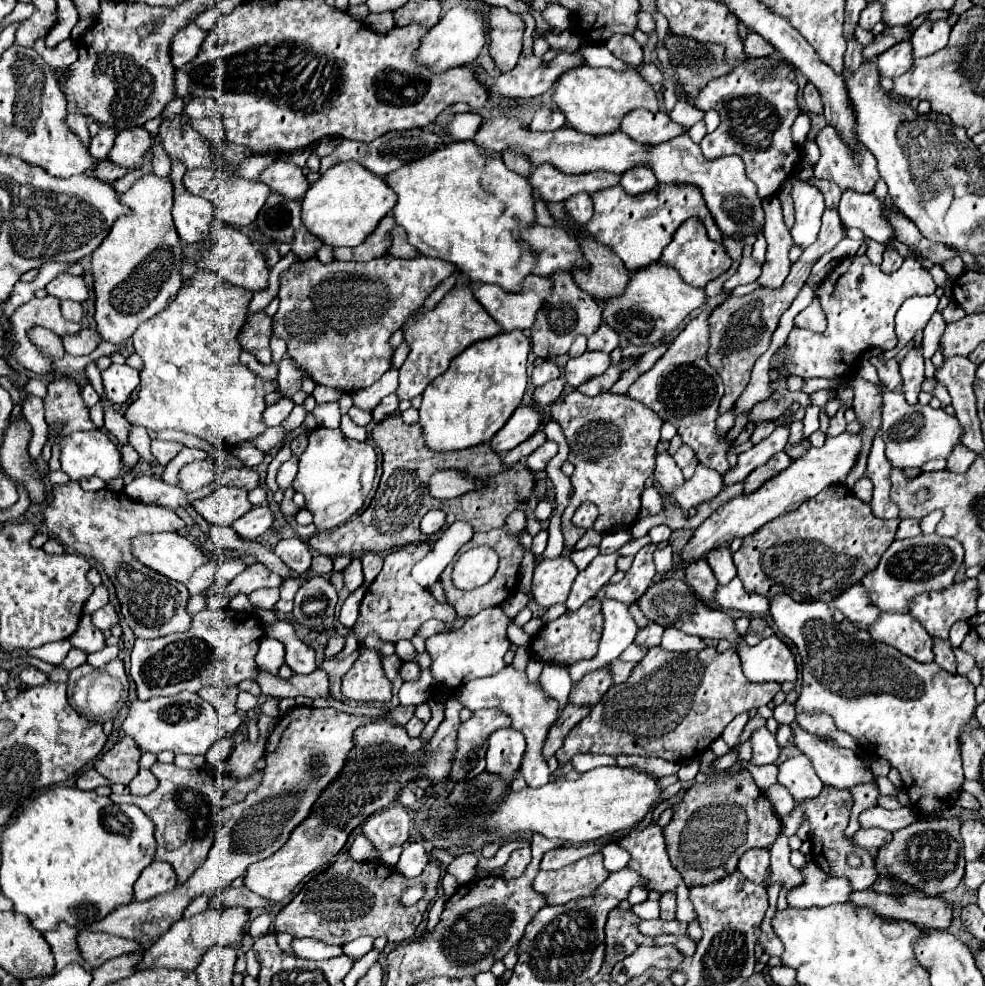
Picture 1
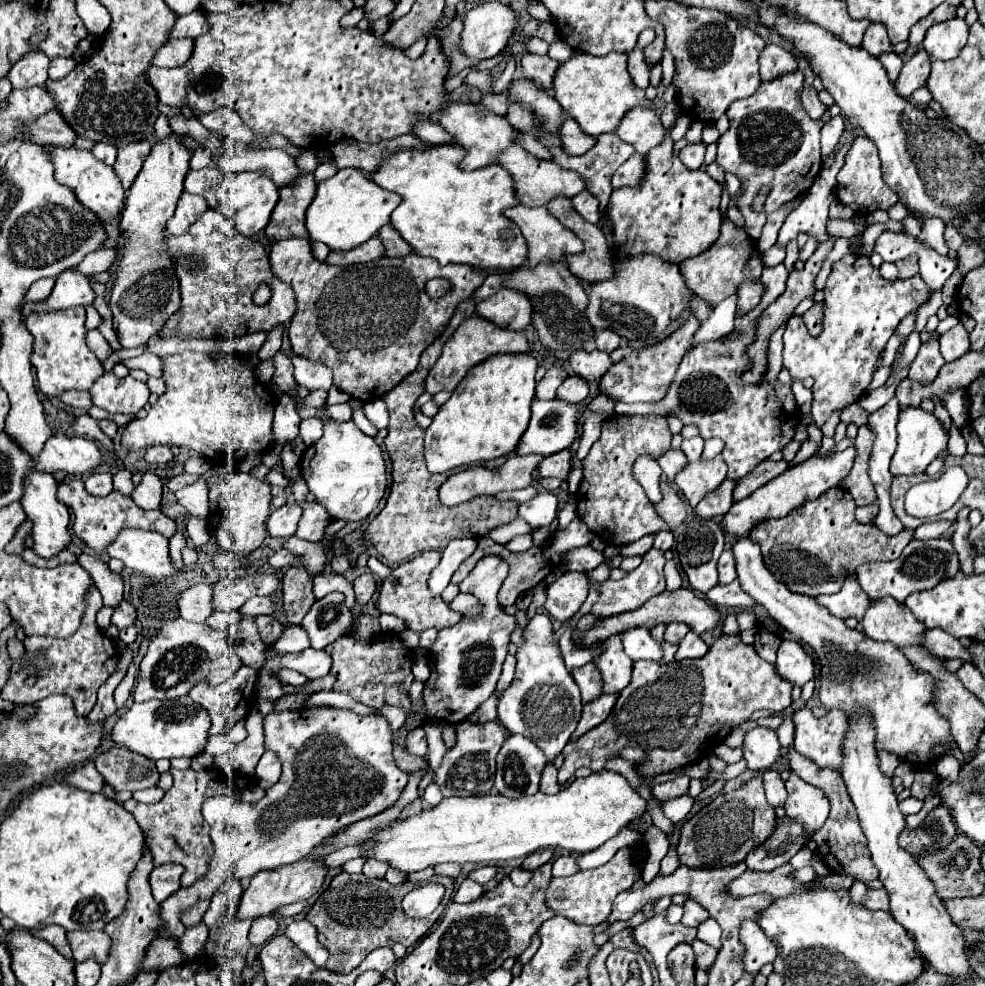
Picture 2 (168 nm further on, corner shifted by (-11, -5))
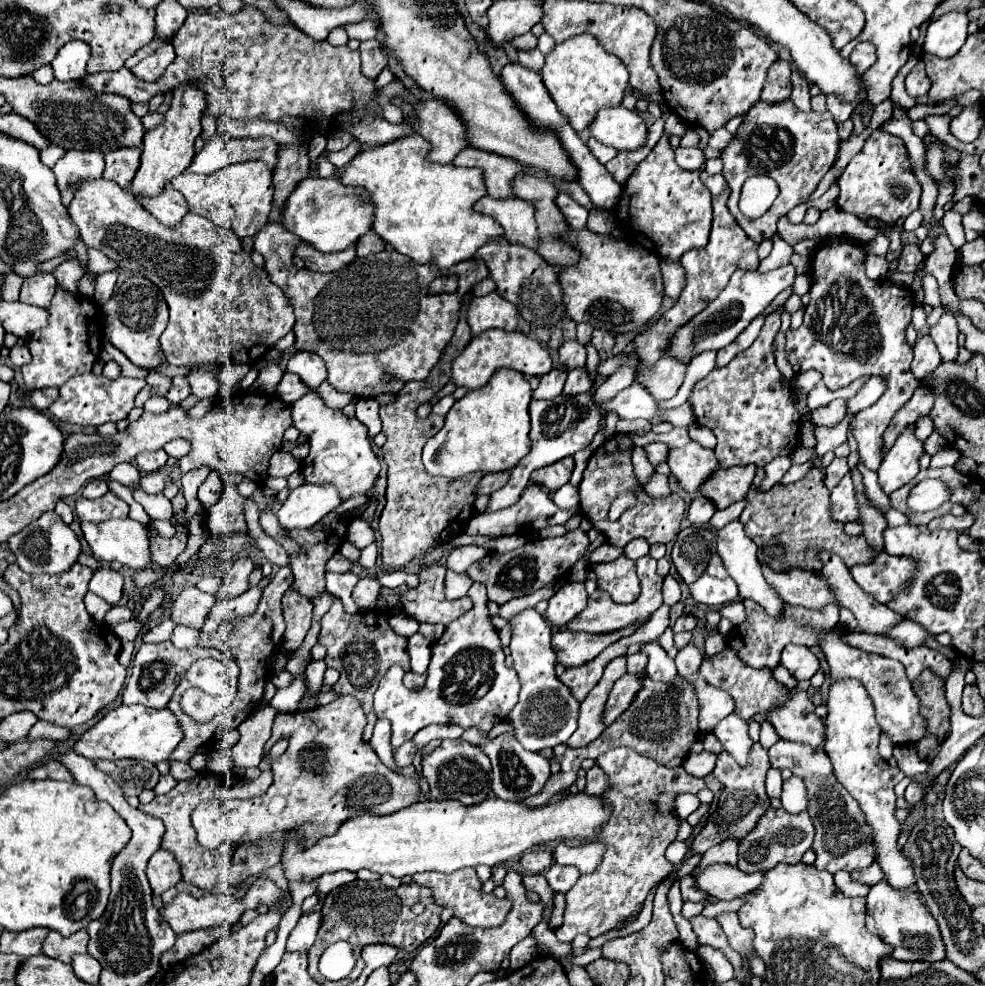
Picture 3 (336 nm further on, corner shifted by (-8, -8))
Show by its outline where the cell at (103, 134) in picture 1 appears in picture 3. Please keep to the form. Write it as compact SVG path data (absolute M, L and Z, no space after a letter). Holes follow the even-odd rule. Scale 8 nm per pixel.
M69 150L59 158L59 162L53 166L53 174L55 174L55 182L61 192L61 202L65 204L65 208L69 208L75 192L75 186L71 184L99 178L103 174L103 166L105 166L103 152Z

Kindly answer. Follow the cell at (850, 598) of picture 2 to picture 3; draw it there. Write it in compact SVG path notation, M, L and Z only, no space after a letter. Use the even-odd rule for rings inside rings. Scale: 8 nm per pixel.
M761 564L763 576L769 586L787 604L803 608L823 608L827 604L839 604L833 592L827 588L825 580L813 572L791 568L789 572L773 572L767 564Z

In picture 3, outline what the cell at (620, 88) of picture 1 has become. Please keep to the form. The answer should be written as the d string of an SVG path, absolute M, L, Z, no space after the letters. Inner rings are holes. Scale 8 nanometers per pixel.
M587 32L555 44L555 48L545 56L545 66L539 74L549 96L557 104L559 112L567 116L567 122L575 132L585 132L597 110L619 106L629 80L627 68L621 64L621 60L617 60L613 54L607 54L593 38L593 34Z

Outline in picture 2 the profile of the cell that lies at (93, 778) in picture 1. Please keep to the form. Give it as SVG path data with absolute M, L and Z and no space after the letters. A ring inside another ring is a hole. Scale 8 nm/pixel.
M88 761L88 763L84 763L82 767L78 767L78 769L74 769L72 773L68 773L68 775L66 775L66 781L72 783L72 785L76 785L78 789L96 791L96 793L102 793L104 785L106 785L104 777L98 773L98 769L94 767L92 761Z

